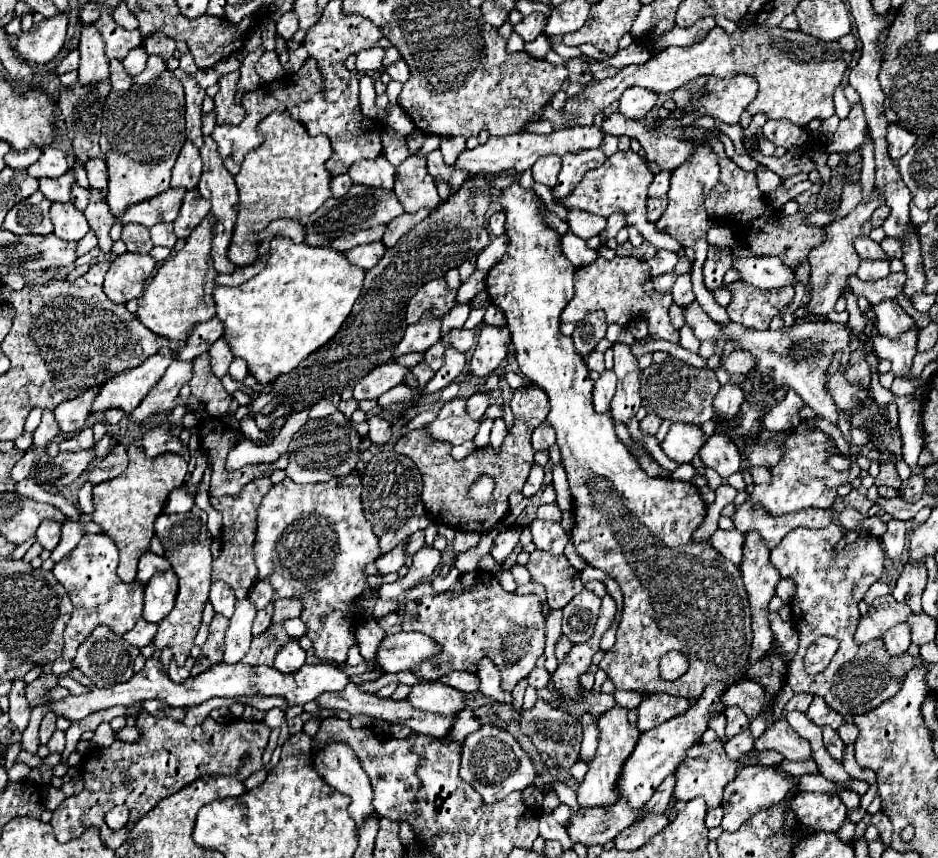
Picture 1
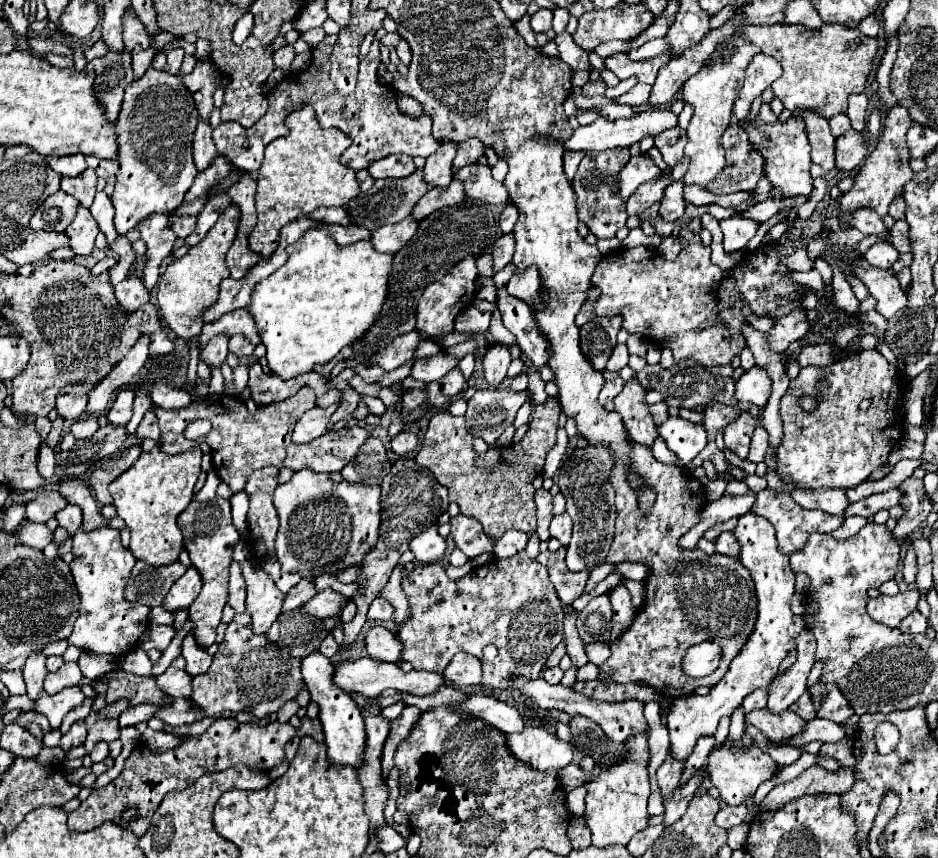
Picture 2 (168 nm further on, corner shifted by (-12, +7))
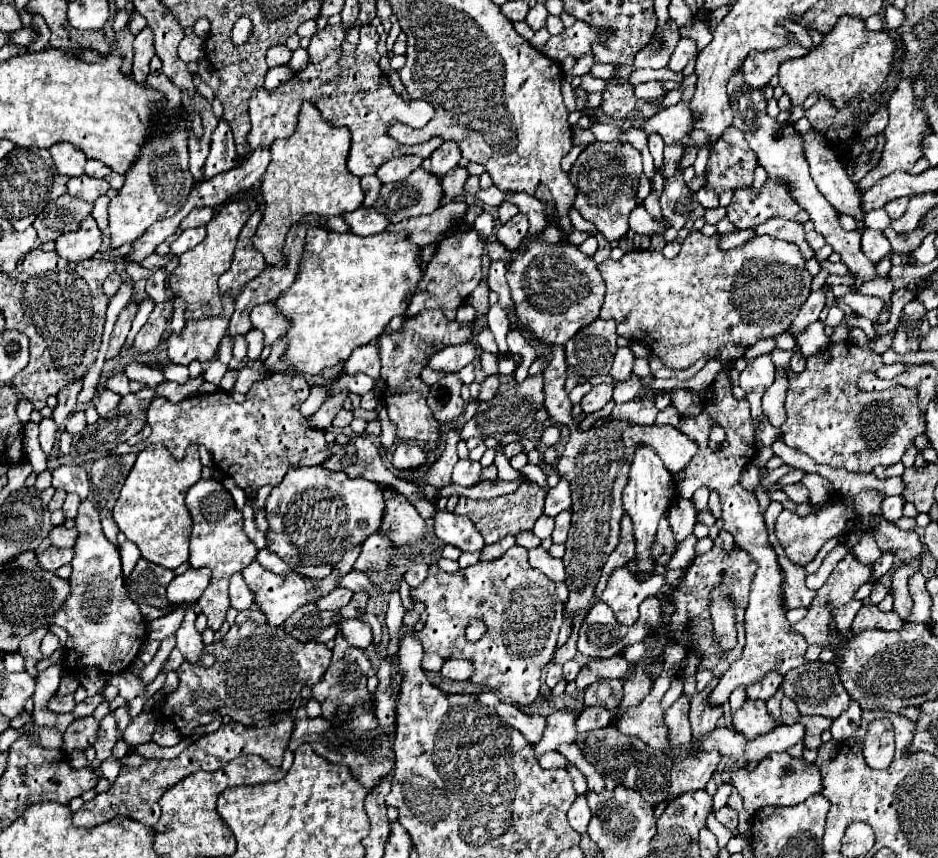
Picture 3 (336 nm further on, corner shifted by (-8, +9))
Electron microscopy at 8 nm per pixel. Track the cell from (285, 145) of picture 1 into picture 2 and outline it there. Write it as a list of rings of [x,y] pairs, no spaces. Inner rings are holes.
[[[306,105],[296,113],[288,115],[286,127],[290,129],[290,135],[274,139],[266,147],[264,163],[258,171],[258,225],[252,231],[248,245],[264,259],[268,259],[276,251],[280,241],[280,229],[286,223],[302,215],[310,215],[318,207],[346,205],[360,193],[356,173],[340,165],[340,155],[352,145],[352,139],[348,135],[344,135],[340,129],[322,129],[312,105]]]

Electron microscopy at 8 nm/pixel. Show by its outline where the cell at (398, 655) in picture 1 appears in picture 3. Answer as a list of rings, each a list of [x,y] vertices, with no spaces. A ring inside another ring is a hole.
[[[342,619],[342,621],[336,621],[336,625],[340,627],[342,635],[346,637],[346,641],[352,645],[352,647],[358,647],[358,649],[368,649],[374,645],[374,639],[372,639],[372,629],[368,623],[362,623],[358,619]]]

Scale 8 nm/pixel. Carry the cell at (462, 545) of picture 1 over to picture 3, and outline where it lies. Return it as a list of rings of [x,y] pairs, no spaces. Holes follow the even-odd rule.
[[[438,511],[434,517],[434,531],[444,543],[454,545],[462,551],[480,551],[484,547],[480,531],[464,515]]]

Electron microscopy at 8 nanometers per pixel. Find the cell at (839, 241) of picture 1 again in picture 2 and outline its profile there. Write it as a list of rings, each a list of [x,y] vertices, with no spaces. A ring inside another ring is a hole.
[[[896,103],[884,121],[884,131],[878,139],[878,145],[874,147],[874,151],[868,155],[868,159],[864,161],[864,165],[860,167],[858,175],[856,175],[856,183],[854,187],[842,195],[840,199],[840,207],[844,213],[842,219],[842,229],[850,227],[848,215],[856,209],[856,207],[872,207],[874,211],[878,211],[880,217],[884,217],[888,213],[888,205],[892,203],[892,199],[896,199],[900,195],[900,189],[912,181],[914,171],[910,167],[910,149],[906,147],[906,131],[914,125],[914,121],[908,115],[908,109],[902,107],[900,103]]]

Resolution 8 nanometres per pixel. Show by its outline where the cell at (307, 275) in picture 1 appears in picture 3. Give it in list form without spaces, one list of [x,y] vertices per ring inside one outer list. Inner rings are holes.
[[[310,227],[306,233],[298,275],[294,283],[274,301],[278,311],[290,323],[288,333],[282,337],[288,341],[288,347],[280,361],[290,363],[294,371],[302,375],[318,375],[324,367],[346,361],[358,345],[366,345],[376,339],[392,317],[404,317],[408,297],[414,295],[416,283],[422,279],[422,269],[416,261],[418,251],[420,247],[406,241],[404,233],[382,231],[378,235],[360,237],[354,233],[334,233],[322,227]]]

